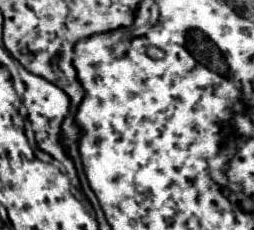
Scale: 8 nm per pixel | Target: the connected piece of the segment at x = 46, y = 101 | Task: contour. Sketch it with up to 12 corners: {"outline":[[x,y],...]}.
{"outline":[[28,80],[22,104],[38,148],[64,168],[74,166],[60,142],[68,94]]}

